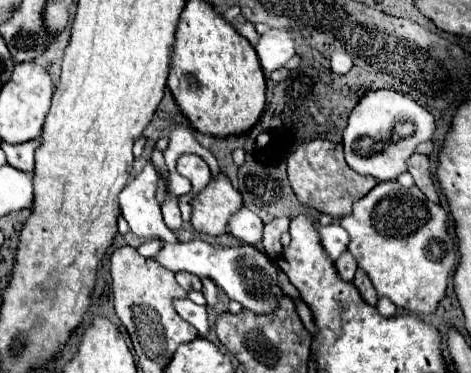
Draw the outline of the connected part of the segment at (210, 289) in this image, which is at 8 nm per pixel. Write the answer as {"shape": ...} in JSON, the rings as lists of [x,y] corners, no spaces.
{"shape":[[[201,278],[201,284],[203,284],[203,296],[207,298],[207,304],[209,306],[217,306],[217,302],[219,302],[219,298],[217,298],[217,286],[213,284],[213,280],[205,280],[205,278]]]}

